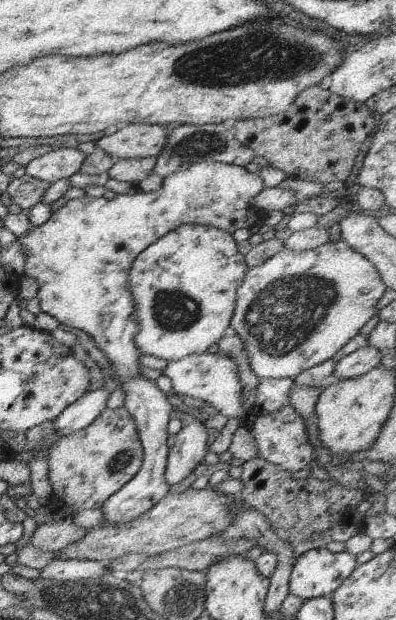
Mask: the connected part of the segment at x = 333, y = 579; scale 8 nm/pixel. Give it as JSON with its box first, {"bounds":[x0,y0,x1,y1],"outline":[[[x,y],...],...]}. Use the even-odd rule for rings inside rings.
{"bounds":[289,548,357,600],"outline":[[[325,548],[310,549],[298,556],[289,580],[289,594],[302,600],[329,596],[357,567],[355,555],[334,553]]]}

